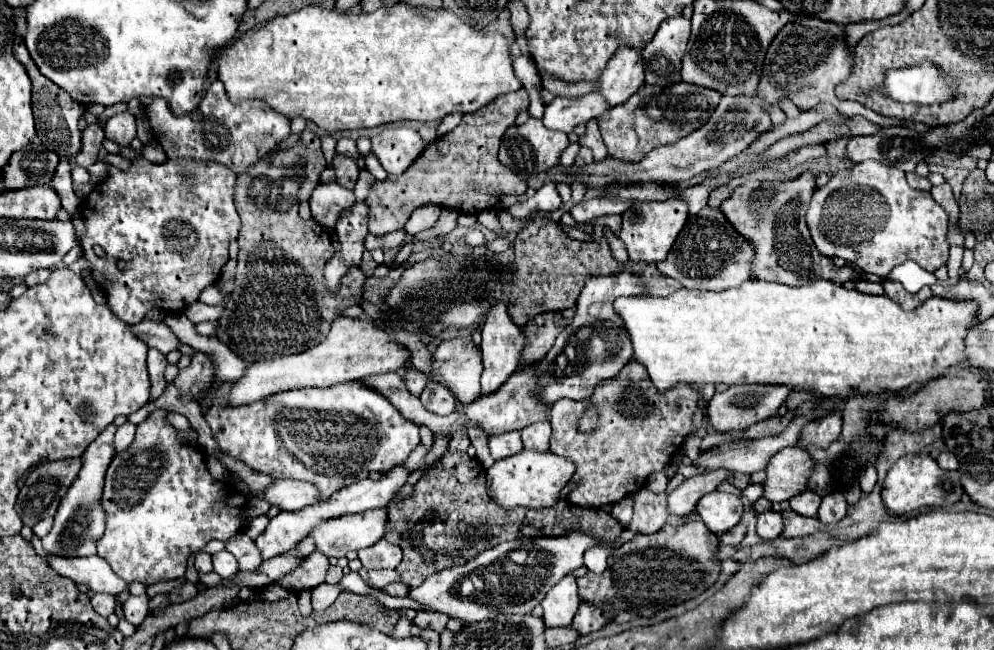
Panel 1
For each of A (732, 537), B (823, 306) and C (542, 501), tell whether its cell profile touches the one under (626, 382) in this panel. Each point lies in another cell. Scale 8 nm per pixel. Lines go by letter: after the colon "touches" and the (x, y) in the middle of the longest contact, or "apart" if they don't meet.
A: apart
B: touches (653, 382)
C: touches (565, 459)

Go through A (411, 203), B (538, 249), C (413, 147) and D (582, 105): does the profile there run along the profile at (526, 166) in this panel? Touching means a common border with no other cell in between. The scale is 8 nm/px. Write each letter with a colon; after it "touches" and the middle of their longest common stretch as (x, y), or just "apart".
A: touches (501, 162)
B: apart
C: apart
D: touches (553, 129)

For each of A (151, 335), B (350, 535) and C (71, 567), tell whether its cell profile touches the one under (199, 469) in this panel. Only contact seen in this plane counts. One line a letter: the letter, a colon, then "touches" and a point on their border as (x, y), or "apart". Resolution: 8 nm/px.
A: apart
B: apart
C: touches (112, 569)

